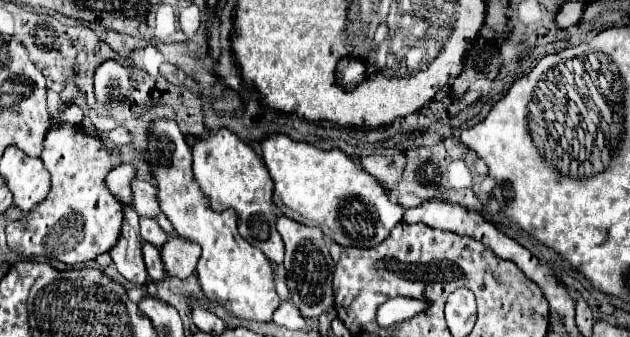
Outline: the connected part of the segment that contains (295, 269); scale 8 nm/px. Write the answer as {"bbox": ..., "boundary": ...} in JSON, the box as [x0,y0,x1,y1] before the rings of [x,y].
{"bbox":[276,216,334,320],"boundary":[[[286,216],[278,218],[276,228],[286,244],[284,268],[286,268],[286,282],[290,288],[290,298],[298,306],[298,310],[304,318],[316,320],[320,314],[328,312],[334,302],[332,300],[332,274],[334,274],[332,256],[324,242],[324,234],[318,228],[308,228]]]}

